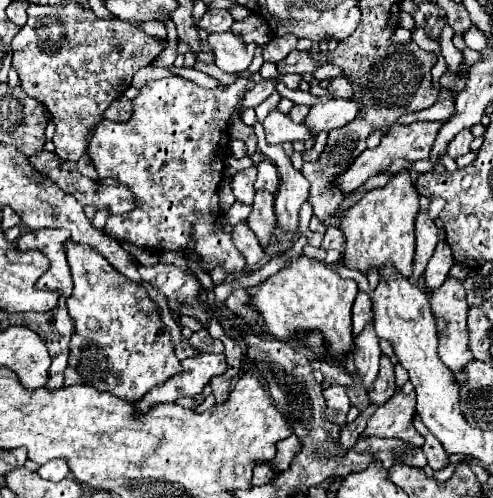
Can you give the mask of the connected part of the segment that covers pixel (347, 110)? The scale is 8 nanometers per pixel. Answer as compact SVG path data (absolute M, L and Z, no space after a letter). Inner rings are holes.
M328 100L312 106L304 120L304 126L310 132L306 146L312 148L314 138L320 132L330 132L334 128L344 126L346 122L352 122L356 118L356 112L360 112L360 108L354 100Z

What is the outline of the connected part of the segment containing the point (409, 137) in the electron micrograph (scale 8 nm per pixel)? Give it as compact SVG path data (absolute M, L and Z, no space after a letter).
M416 120L416 122L410 122L410 124L400 124L400 122L392 124L388 128L388 132L382 136L382 142L374 150L364 150L354 160L354 164L334 180L332 188L340 188L344 194L350 194L358 186L362 186L370 176L376 176L380 170L386 170L392 164L392 160L396 160L396 158L406 158L406 160L412 160L412 162L420 160L420 158L428 158L432 146L434 146L436 134L442 128L442 124L444 122L422 122L422 120Z

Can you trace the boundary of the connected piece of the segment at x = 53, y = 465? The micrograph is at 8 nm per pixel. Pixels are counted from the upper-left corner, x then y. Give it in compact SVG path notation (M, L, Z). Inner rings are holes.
M54 460L54 462L48 462L48 464L40 466L40 468L38 468L38 474L40 474L40 478L44 478L44 480L60 482L62 478L66 478L68 466L64 464L64 460Z

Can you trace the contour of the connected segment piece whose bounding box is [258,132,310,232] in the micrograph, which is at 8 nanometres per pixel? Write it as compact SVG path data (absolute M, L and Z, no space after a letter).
M258 132L258 150L276 166L280 174L280 186L274 200L276 218L282 230L298 230L298 212L302 202L308 200L308 180L300 170L294 170L290 158L286 156L282 144L268 144L266 136Z

